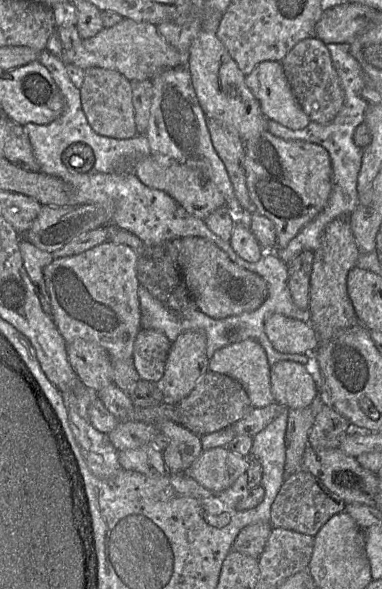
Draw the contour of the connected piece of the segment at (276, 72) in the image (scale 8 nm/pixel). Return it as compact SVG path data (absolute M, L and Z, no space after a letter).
M281 62L259 63L245 78L267 119L290 129L305 128L311 121L294 95Z

